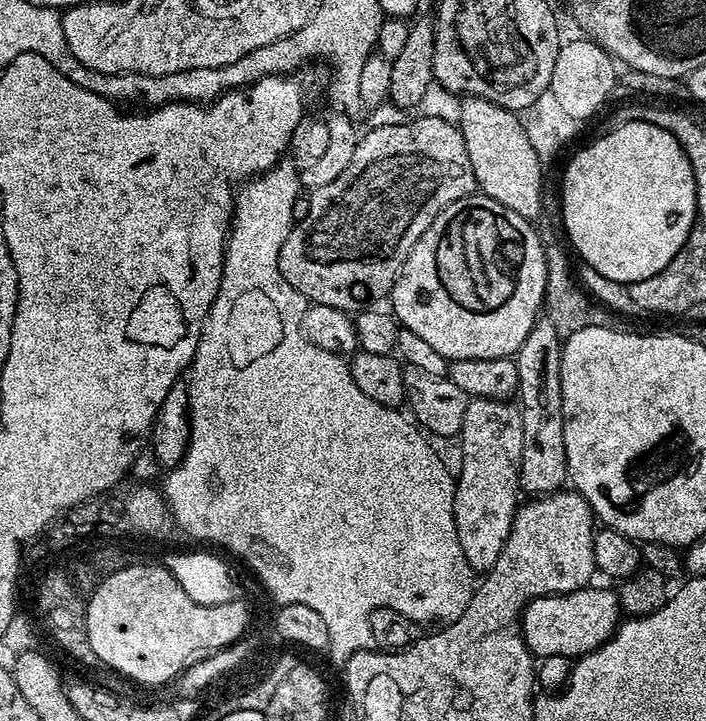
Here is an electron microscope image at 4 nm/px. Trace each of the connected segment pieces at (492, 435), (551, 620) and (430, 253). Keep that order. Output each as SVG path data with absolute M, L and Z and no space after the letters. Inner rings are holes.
M475 398L469 399L466 406L466 418L462 418L462 426L460 427L460 434L458 437L460 443L460 476L455 477L456 493L454 494L454 526L458 534L458 542L462 546L462 554L466 558L466 562L470 565L473 573L484 574L488 569L494 566L494 562L498 562L498 554L502 554L506 538L512 529L512 520L516 516L518 507L518 499L516 495L521 495L522 489L520 487L520 463L522 462L522 418L520 417L519 407L515 403L508 400L477 400Z
M589 586L561 596L539 596L524 608L522 631L533 657L567 656L579 658L601 648L615 634L622 620L620 597L608 588Z
M473 194L450 202L450 206L446 206L446 210L442 210L442 214L438 214L438 218L430 222L430 230L426 230L426 234L418 238L414 250L410 250L400 276L394 282L390 293L390 301L392 300L390 311L396 317L400 327L414 330L418 338L424 339L433 350L438 350L438 354L442 354L450 362L453 360L485 360L503 356L515 357L522 342L526 342L526 334L530 334L530 330L541 315L548 294L548 283L546 282L548 267L544 257L545 241L536 231L533 221L527 220L524 226L526 248L528 248L526 258L530 258L530 264L538 262L536 278L534 278L534 272L532 274L520 272L518 290L514 292L512 300L504 304L502 308L494 308L504 300L506 290L498 290L500 284L492 284L492 282L502 282L502 280L492 280L494 278L492 274L496 276L502 274L506 280L510 280L512 272L508 272L510 266L502 266L502 272L486 274L484 272L486 262L482 262L480 266L476 264L478 260L476 254L478 250L482 250L480 248L482 244L480 244L480 232L472 228L480 226L478 218L488 218L488 220L490 218L510 218L516 224L522 222L522 214L514 214L514 210L502 206L502 202L494 202L494 198L483 194ZM466 242L470 242L470 254L472 254L468 262L474 262L474 264L460 268L460 288L464 290L458 290L458 264L462 266L462 260L458 260L458 244L466 246ZM436 248L438 248L438 266L442 270L440 282L436 282L436 274L434 274L436 272L434 270ZM434 284L444 284L444 288L434 290Z

